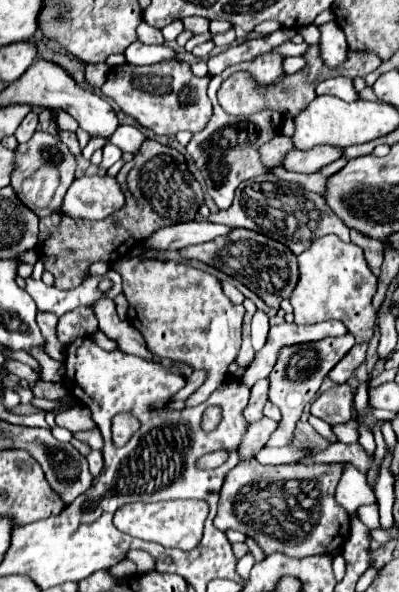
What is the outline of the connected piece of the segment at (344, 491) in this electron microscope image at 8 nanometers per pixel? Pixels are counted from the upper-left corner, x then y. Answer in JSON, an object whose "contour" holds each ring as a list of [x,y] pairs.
{"contour":[[[346,463],[335,492],[337,504],[345,508],[345,512],[353,520],[357,508],[363,504],[371,504],[373,496],[375,494],[367,484],[367,476],[359,472],[352,464]]]}

